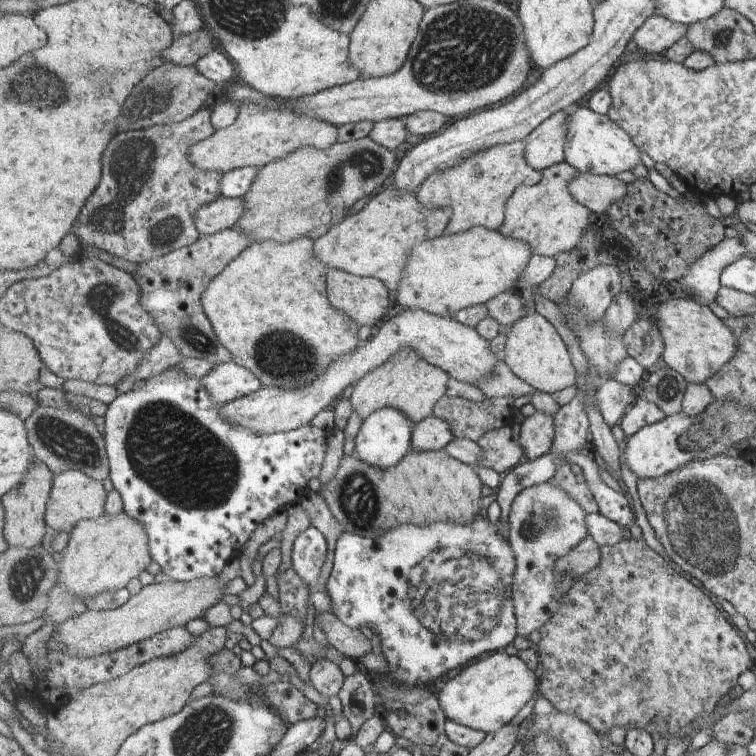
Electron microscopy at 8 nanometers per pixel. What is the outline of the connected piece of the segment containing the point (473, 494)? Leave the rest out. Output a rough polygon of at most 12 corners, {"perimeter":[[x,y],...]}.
{"perimeter":[[412,449],[391,470],[345,455],[323,497],[344,532],[467,525],[476,468]]}

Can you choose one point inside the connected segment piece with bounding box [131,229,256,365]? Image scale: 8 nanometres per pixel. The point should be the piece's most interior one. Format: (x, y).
(171, 294)

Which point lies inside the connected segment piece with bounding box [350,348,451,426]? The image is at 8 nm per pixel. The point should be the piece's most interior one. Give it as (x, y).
(407, 382)

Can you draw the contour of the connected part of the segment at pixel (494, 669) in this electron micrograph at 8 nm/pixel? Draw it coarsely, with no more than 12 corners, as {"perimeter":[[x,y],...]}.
{"perimeter":[[498,651],[449,678],[447,719],[489,735],[537,698],[538,671]]}

